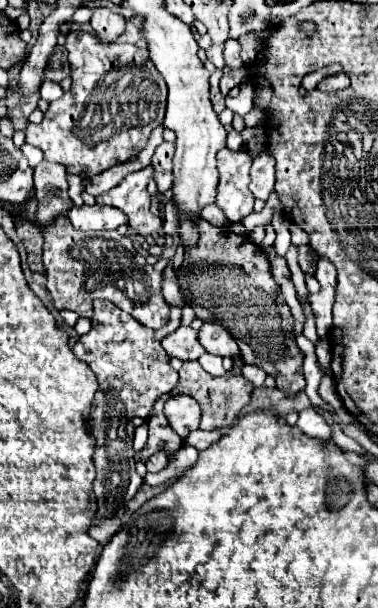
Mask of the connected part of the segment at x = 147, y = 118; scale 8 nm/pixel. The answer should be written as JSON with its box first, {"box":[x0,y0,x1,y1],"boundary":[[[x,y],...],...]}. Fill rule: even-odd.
{"box":[26,32,166,178],"boundary":[[[70,32],[66,36],[66,50],[74,72],[80,72],[80,76],[72,76],[72,88],[64,92],[60,100],[50,102],[40,124],[26,126],[26,144],[40,148],[44,152],[44,160],[62,164],[68,174],[92,178],[120,162],[136,158],[146,148],[150,132],[162,124],[166,110],[166,82],[154,68],[148,50],[132,44],[122,44],[120,48],[118,42],[102,44],[88,32]]]}

